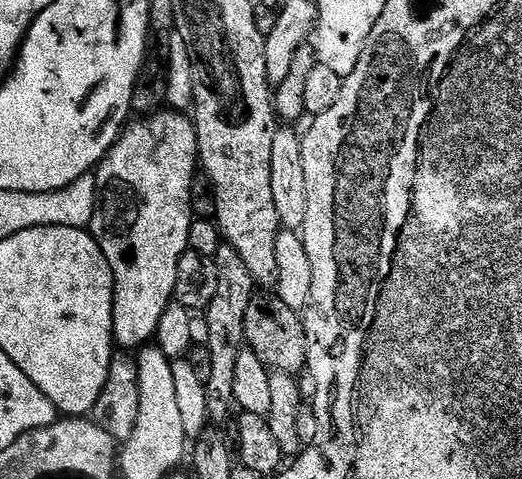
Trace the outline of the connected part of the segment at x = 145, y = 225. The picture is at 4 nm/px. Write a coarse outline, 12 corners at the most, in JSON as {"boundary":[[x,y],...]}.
{"boundary":[[189,115],[138,118],[96,169],[114,339],[155,339],[190,247]]}

